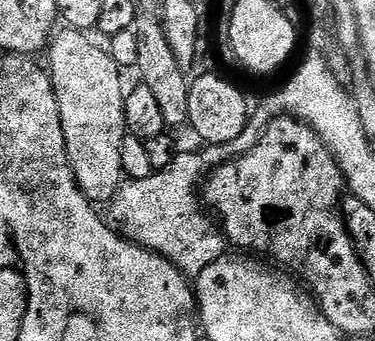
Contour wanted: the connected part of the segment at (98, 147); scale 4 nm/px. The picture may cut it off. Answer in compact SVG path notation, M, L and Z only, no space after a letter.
M69 30L67 34L68 40L64 43L64 51L50 56L47 66L50 68L50 78L53 87L56 88L56 100L60 106L62 133L68 150L68 165L76 178L77 187L89 201L97 201L96 199L110 201L115 197L116 190L125 178L120 150L128 126L124 116L126 87L120 84L122 69L112 60L111 54L105 48L103 51L98 44L91 43L88 40L91 38L87 34L73 30Z

